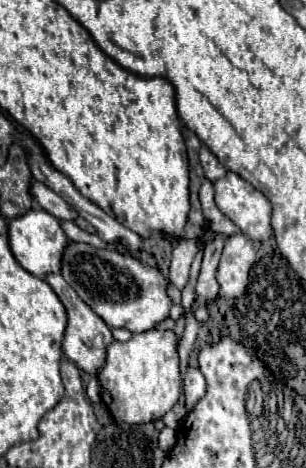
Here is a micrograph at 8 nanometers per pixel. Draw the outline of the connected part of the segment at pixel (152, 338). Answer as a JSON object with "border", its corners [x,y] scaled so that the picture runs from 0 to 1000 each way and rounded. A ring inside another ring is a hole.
{"border":[[[487,703],[435,712],[435,720],[408,733],[369,733],[350,741],[350,771],[310,806],[330,823],[330,853],[382,904],[408,900],[422,908],[448,908],[526,895],[592,848],[572,712]]]}

